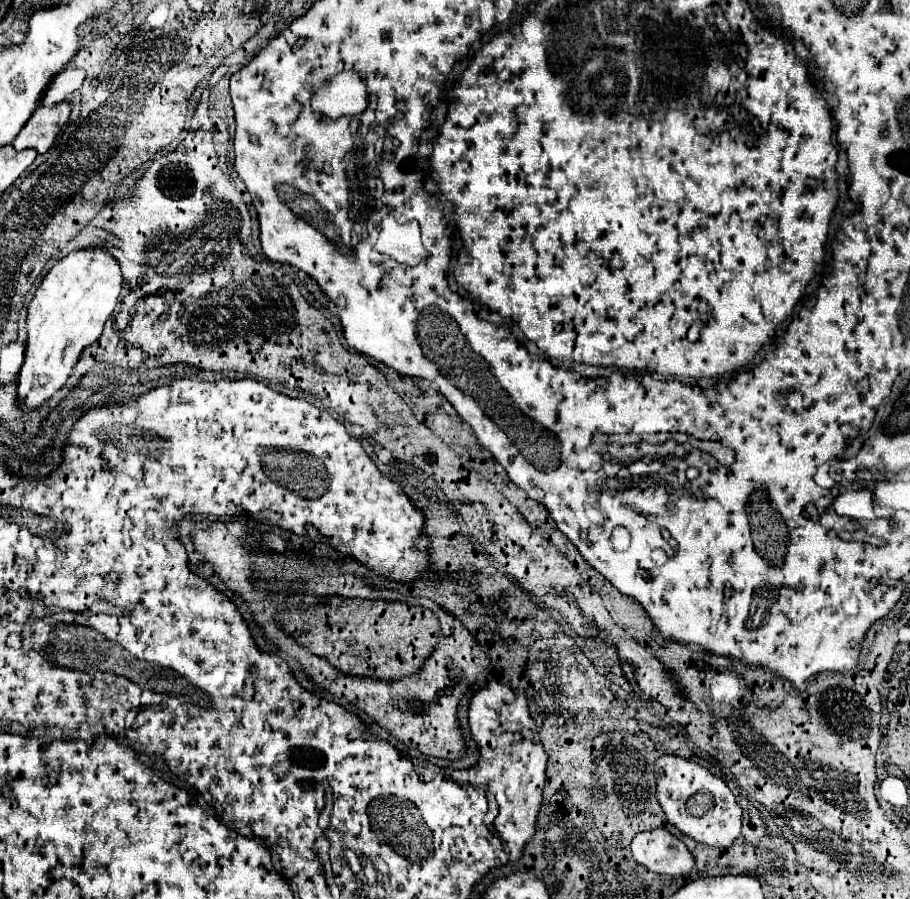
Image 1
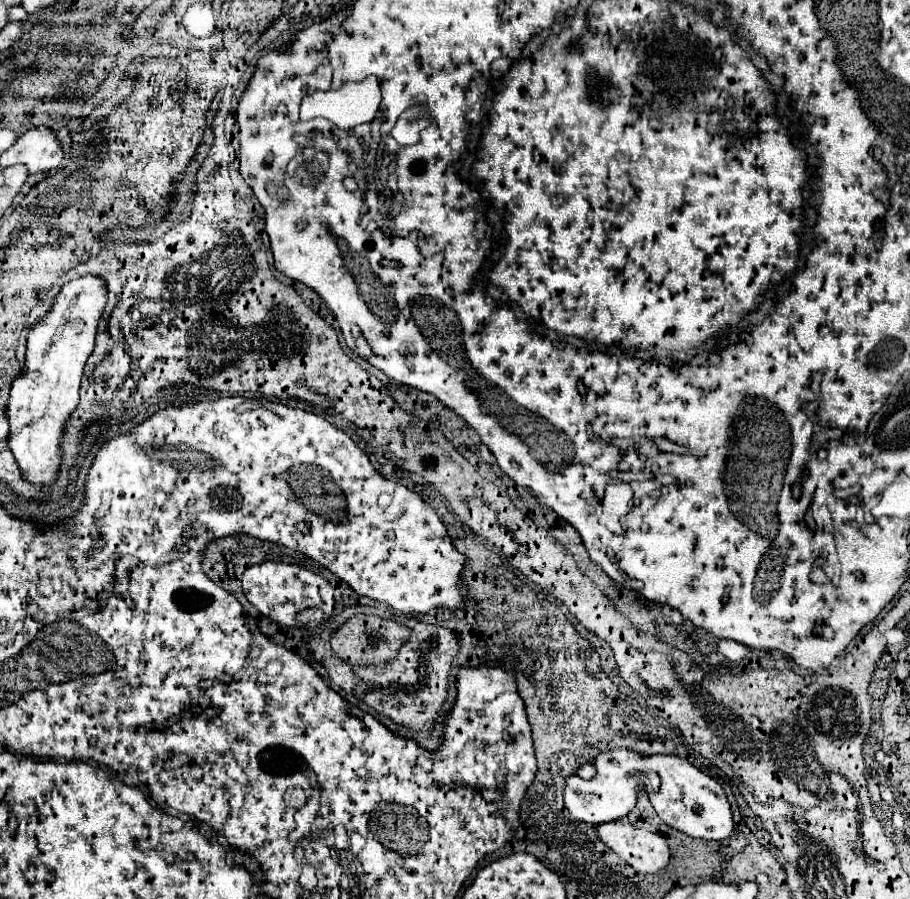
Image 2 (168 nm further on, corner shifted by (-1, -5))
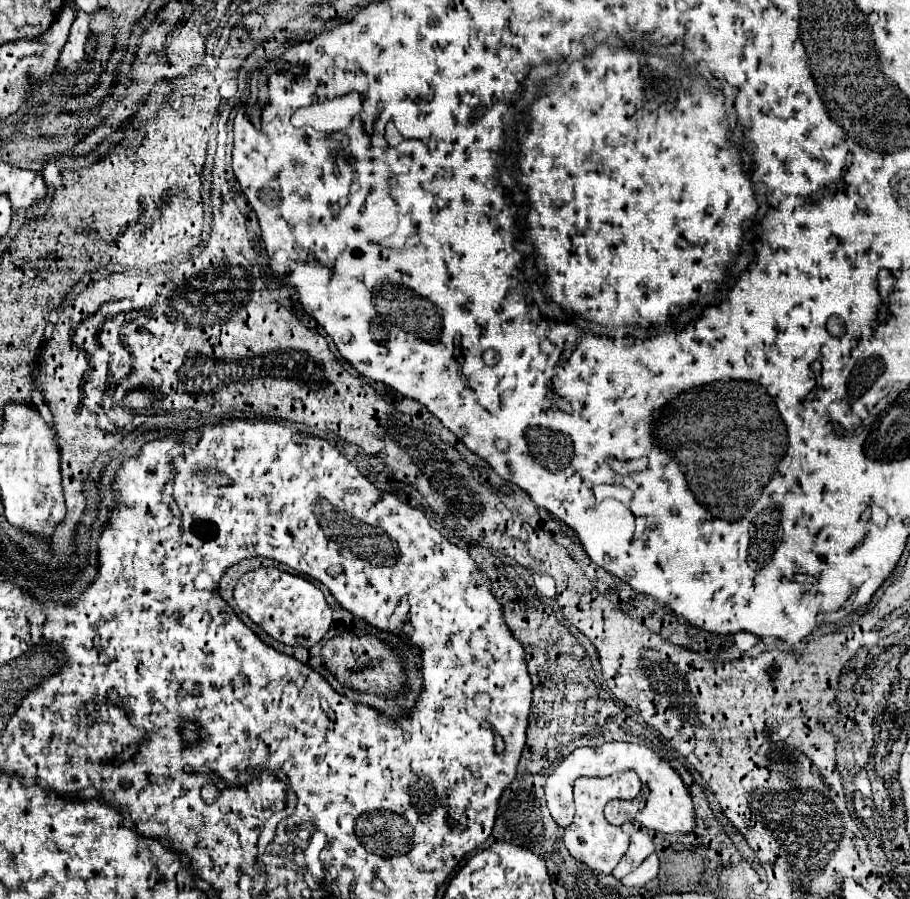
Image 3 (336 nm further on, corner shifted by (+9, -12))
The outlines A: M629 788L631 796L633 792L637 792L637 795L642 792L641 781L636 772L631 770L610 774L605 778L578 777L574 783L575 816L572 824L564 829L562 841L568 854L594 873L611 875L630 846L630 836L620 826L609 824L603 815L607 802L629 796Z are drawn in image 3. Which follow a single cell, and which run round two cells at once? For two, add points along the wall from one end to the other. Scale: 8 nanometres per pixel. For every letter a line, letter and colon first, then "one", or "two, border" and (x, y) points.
A: one

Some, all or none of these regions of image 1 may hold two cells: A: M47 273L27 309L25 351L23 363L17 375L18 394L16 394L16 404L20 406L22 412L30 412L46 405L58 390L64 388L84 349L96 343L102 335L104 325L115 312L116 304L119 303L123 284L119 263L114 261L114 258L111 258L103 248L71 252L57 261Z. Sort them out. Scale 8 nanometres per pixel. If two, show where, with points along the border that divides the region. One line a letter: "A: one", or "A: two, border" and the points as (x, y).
A: one

